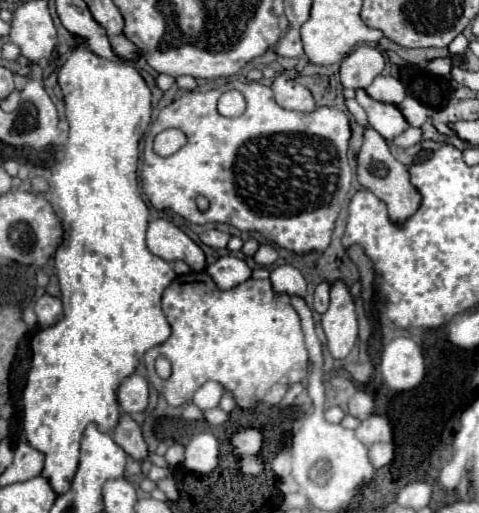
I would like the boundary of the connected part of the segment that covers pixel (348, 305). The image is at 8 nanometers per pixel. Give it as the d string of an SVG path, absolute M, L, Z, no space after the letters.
M338 281L330 289L330 307L322 315L322 329L328 337L328 351L336 359L344 359L358 337L356 307L348 287Z

